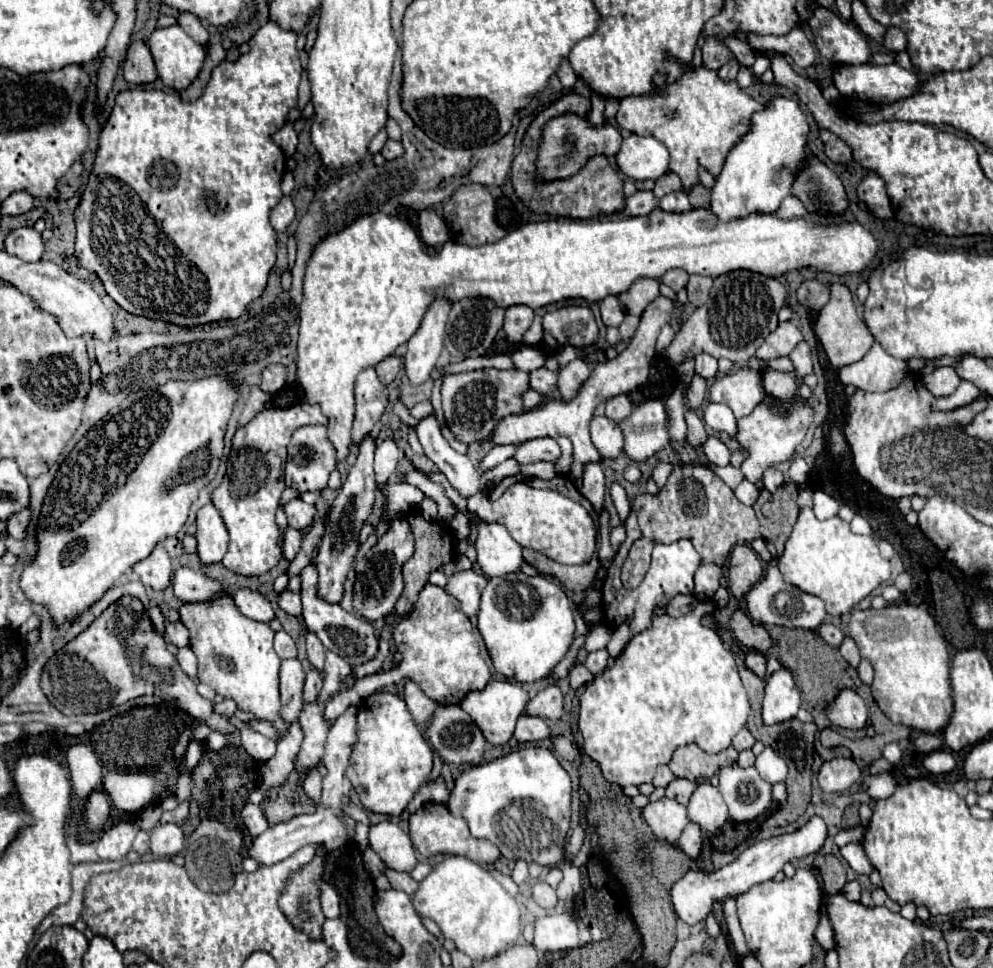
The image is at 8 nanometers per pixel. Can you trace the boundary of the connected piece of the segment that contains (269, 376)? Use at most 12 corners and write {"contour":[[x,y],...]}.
{"contour":[[270,364],[262,372],[260,388],[278,392],[286,382],[286,368]]}

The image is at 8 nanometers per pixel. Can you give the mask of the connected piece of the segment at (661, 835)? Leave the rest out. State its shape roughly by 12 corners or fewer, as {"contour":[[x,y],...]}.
{"contour":[[660,798],[642,810],[652,834],[676,844],[690,824],[686,806]]}

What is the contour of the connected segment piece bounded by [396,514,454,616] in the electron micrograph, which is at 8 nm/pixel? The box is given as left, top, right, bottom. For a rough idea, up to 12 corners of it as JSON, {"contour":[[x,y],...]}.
{"contour":[[408,514],[416,550],[402,568],[398,616],[412,612],[428,574],[454,558],[454,534]]}

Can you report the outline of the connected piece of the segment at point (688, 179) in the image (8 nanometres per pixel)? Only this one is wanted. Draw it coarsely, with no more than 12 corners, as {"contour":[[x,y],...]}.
{"contour":[[684,66],[620,100],[616,122],[670,152],[682,190],[718,176],[762,108],[736,80]]}

